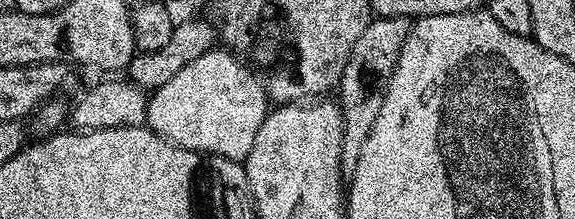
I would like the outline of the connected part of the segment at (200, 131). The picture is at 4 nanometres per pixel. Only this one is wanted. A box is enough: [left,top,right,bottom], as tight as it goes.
[145,49,268,161]

